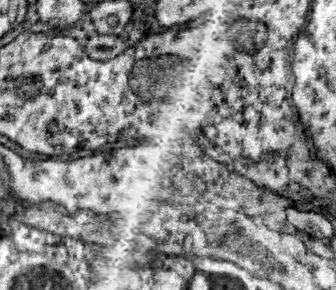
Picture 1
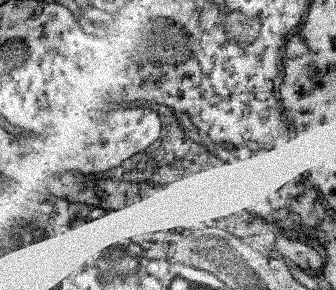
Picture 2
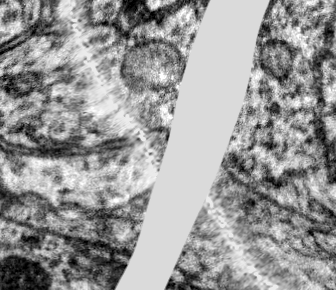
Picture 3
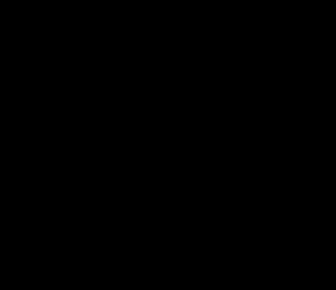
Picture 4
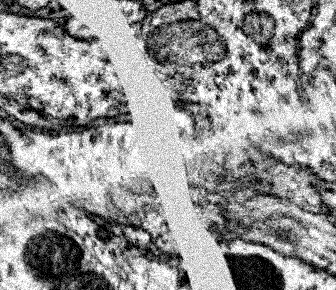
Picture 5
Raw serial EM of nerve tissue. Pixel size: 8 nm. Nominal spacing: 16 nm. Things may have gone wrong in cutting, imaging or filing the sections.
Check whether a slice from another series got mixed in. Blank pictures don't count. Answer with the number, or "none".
none

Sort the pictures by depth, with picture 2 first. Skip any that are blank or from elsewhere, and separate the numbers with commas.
2, 1, 3, 5

